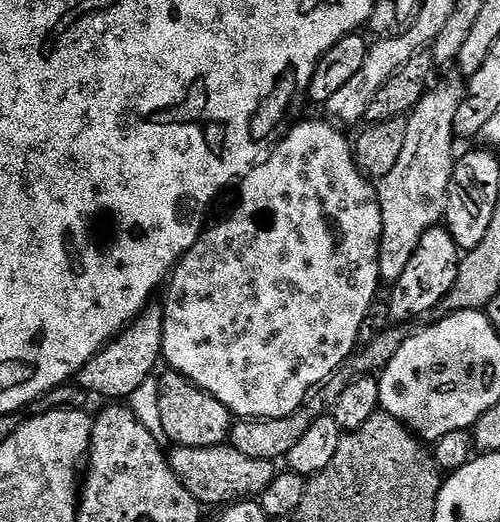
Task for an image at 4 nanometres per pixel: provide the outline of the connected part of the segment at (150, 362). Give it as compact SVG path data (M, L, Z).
M146 306L116 339L110 339L97 354L93 355L83 365L81 371L77 372L75 383L93 395L102 395L105 401L125 401L128 395L135 394L148 381L149 374L157 367L157 362L160 364L163 359L161 353L163 311L160 306L153 306Z

